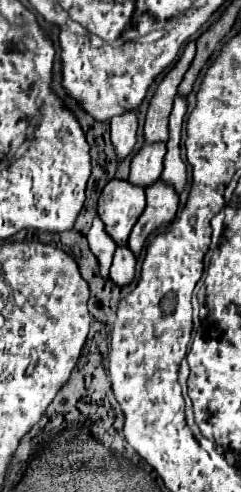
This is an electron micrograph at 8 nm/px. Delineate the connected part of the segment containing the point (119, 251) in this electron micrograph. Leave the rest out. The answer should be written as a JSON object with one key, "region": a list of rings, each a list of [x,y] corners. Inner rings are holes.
{"region":[[[117,247],[113,255],[113,265],[111,265],[111,279],[117,285],[127,285],[133,275],[135,275],[135,255],[131,253],[129,247]]]}

